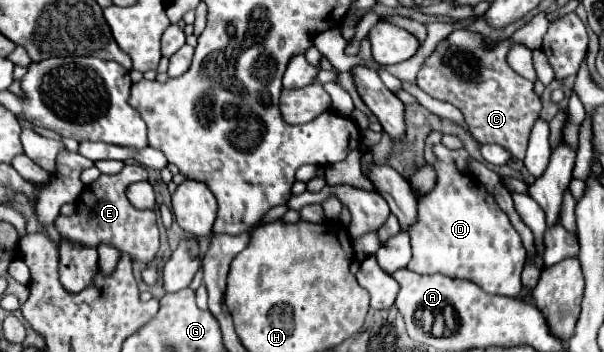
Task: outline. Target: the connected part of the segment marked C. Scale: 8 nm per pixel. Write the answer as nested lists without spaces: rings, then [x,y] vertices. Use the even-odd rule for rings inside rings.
[[[453,31],[425,61],[417,85],[431,97],[461,109],[471,135],[479,143],[497,143],[509,149],[515,159],[523,159],[531,127],[541,111],[541,99],[533,91],[533,83],[509,67],[507,49],[509,41],[485,49],[481,35]]]

